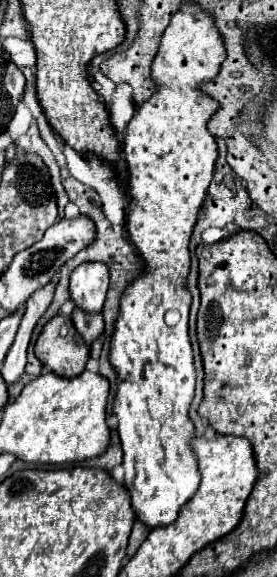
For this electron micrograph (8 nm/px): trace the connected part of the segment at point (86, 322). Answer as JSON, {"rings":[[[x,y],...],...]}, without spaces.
{"rings":[[[76,308],[72,312],[72,322],[74,322],[78,334],[86,340],[86,344],[92,344],[104,330],[102,314],[86,314],[86,312]]]}

